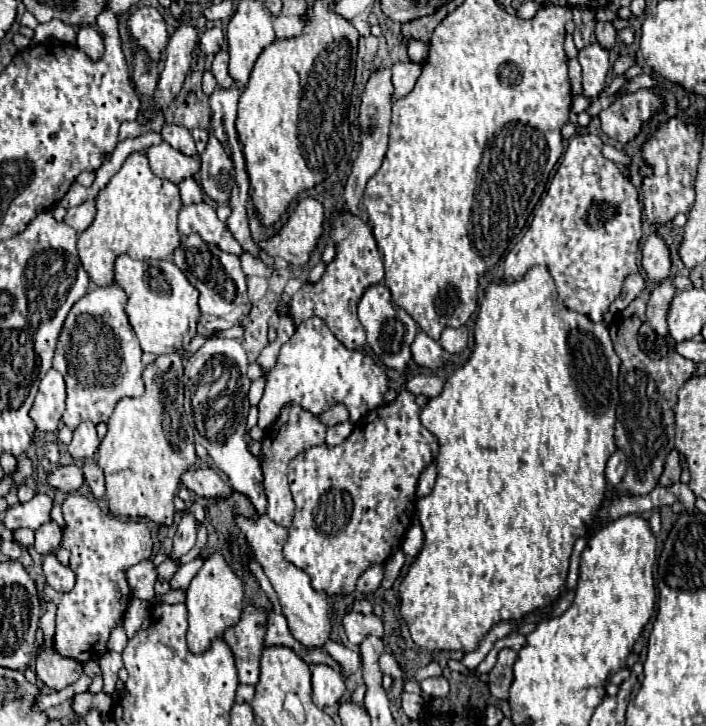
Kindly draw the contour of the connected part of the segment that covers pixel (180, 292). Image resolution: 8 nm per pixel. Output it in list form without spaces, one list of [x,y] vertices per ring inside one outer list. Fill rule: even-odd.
[[[120,255],[114,263],[114,283],[126,291],[126,315],[142,351],[162,355],[186,347],[196,335],[198,291],[188,283],[186,275],[172,261],[138,261]]]

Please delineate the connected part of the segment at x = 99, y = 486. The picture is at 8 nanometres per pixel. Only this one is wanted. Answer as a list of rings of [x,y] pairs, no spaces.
[[[90,461],[90,463],[82,465],[82,471],[84,471],[86,483],[88,483],[94,499],[102,499],[104,497],[104,471],[102,471],[102,467],[96,461]]]

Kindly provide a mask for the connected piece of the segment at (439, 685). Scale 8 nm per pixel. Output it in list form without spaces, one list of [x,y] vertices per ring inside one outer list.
[[[440,675],[440,677],[430,677],[420,681],[420,689],[424,693],[434,693],[434,697],[446,697],[448,695],[448,681]]]

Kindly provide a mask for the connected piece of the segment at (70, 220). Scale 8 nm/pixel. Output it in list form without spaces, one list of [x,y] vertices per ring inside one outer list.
[[[86,201],[86,203],[78,205],[78,207],[70,207],[66,217],[64,217],[64,223],[70,225],[76,233],[82,233],[82,231],[86,231],[92,225],[94,213],[96,213],[94,201]]]

